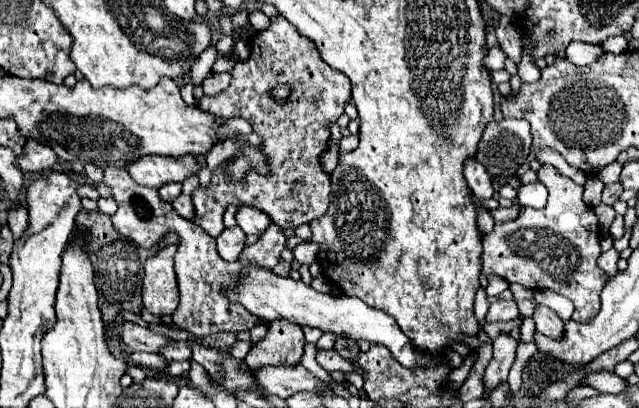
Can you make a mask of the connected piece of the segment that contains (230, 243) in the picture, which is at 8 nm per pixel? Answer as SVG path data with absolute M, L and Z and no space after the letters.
M239 226L223 230L223 234L217 238L219 256L225 262L235 262L243 248L245 248L245 232Z

